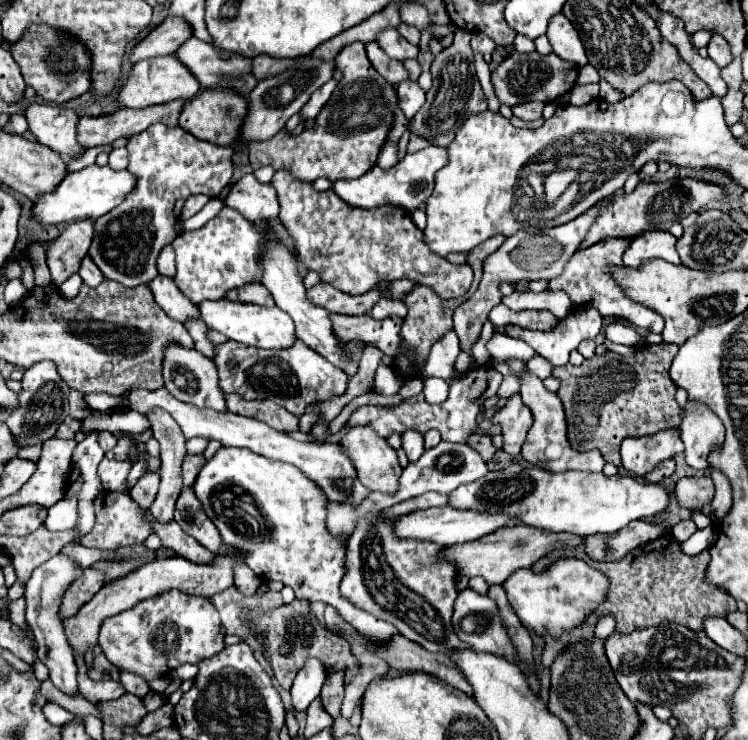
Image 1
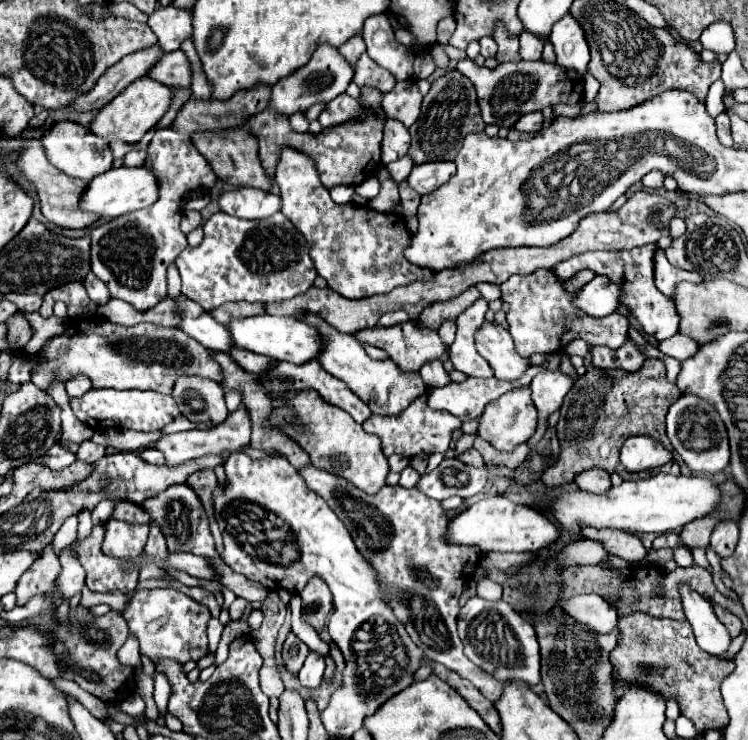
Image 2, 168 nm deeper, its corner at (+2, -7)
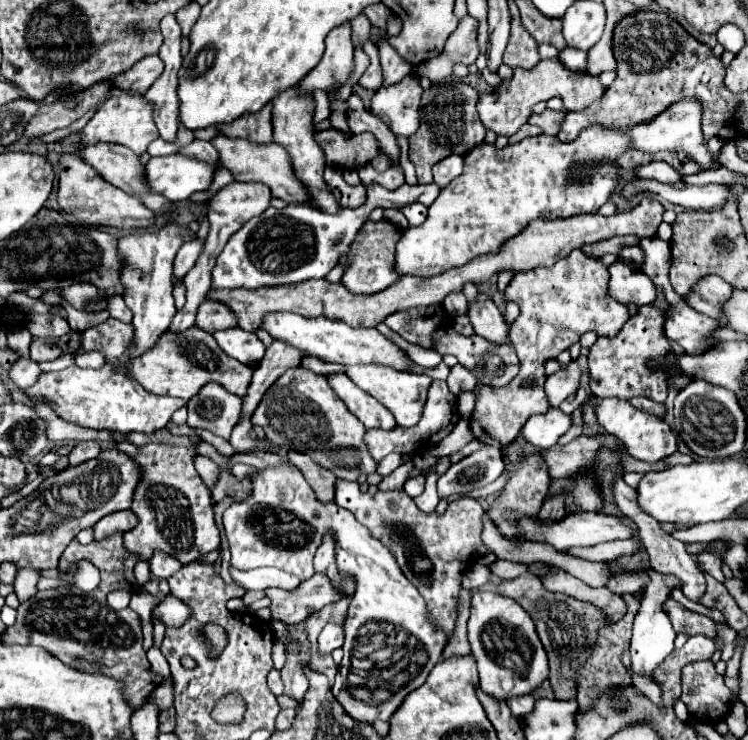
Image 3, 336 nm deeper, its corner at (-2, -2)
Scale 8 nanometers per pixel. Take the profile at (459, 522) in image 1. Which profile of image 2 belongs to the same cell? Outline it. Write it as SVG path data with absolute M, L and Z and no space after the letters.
M484 498L448 522L446 540L460 546L476 546L482 552L538 552L558 540L560 532L538 510L520 506L508 498Z

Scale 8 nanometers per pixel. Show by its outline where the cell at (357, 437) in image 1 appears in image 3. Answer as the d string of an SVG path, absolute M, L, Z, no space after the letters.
M288 369L262 397L260 405L252 413L252 425L262 427L274 445L310 455L310 459L320 467L334 471L338 479L356 481L356 465L366 475L376 471L376 463L362 443L366 431L362 423L328 385L328 377L308 369Z

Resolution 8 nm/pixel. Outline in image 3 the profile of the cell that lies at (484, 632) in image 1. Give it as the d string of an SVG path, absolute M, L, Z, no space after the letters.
M474 591L472 613L468 621L468 639L478 663L480 687L486 695L506 701L516 695L534 691L548 679L546 651L534 631L528 613L516 601L490 591Z

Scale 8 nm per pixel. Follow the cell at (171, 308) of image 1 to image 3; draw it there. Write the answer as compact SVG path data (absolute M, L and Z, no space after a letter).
M232 327L226 331L218 331L214 335L222 351L234 359L238 359L244 365L256 365L262 361L266 347L264 343L256 337L256 333L242 331L240 327Z

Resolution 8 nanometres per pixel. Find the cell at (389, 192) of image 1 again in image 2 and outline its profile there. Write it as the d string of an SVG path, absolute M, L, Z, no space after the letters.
M424 162L416 164L408 176L408 186L416 190L420 196L434 192L440 184L448 182L456 172L454 162Z

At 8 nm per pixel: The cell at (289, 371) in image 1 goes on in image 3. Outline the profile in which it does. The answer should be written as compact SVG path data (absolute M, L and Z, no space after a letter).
M332 375L328 377L328 383L336 391L336 395L346 403L348 411L352 411L364 423L366 429L394 429L396 427L394 415L382 403L378 403L372 395L356 387L350 377Z

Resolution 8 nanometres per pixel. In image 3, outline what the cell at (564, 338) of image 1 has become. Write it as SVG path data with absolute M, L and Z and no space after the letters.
M464 391L464 393L458 397L456 405L458 405L458 411L460 411L462 417L470 419L470 415L472 415L472 411L474 411L474 399L476 399L476 393L474 393L474 391Z

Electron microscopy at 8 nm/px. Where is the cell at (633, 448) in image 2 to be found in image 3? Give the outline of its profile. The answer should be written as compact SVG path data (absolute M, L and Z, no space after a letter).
M594 397L594 413L596 413L598 423L606 429L606 433L616 435L626 445L626 451L634 459L654 463L654 461L660 461L668 455L672 455L678 449L678 437L670 429L670 425L664 419L658 419L656 415L650 415L646 411L632 407L630 401L622 401L616 397L610 397L610 399Z

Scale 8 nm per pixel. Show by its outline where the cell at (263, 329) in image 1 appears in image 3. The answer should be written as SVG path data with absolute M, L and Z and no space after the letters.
M274 313L266 315L262 329L266 329L274 339L286 341L306 355L326 359L328 363L342 363L342 365L368 365L368 363L378 363L392 367L396 371L408 371L412 365L412 359L408 353L396 345L392 339L382 335L376 327L370 329L354 329L348 327L346 323L338 323L332 319L302 319L300 315L294 313Z

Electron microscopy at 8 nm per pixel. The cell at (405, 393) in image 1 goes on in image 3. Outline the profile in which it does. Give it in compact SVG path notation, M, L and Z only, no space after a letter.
M358 365L358 367L346 367L346 375L366 393L376 397L384 407L392 411L396 417L396 423L400 427L412 427L420 421L422 409L426 405L426 393L432 383L428 375L416 375L416 373L402 373L392 371L392 367L378 367L378 365Z

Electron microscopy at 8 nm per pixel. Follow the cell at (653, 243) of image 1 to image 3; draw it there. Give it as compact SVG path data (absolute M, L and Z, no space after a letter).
M708 275L688 295L688 303L698 313L704 313L720 323L726 323L726 317L722 315L724 313L722 307L730 297L732 297L732 287L724 279L718 279L716 275Z

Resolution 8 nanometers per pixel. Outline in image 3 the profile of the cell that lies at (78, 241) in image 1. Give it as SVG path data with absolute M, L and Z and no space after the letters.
M74 283L74 287L66 287L66 289L64 289L64 299L66 299L68 303L72 303L78 311L84 311L82 305L84 305L86 299L98 297L98 295L100 295L100 293L96 293L94 287L90 287L90 283L86 283L86 285Z

